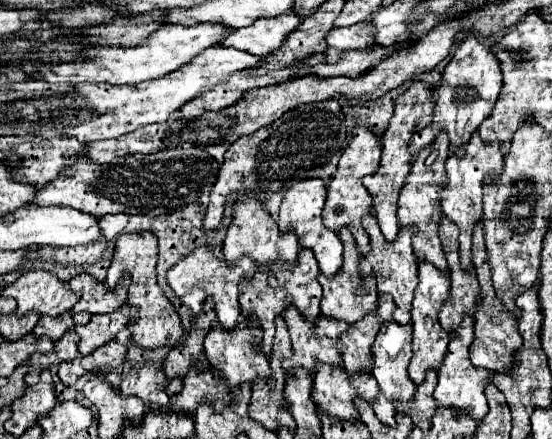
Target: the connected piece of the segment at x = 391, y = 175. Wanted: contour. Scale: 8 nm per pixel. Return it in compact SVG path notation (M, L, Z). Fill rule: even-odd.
M414 80L412 86L400 94L394 102L394 116L390 118L390 124L382 136L382 160L380 160L380 168L364 178L364 186L370 192L370 196L374 198L374 210L380 222L380 230L386 236L386 240L394 240L398 234L398 218L396 218L396 210L398 210L398 194L404 186L404 180L410 172L412 166L412 154L408 152L410 146L410 138L416 132L418 126L428 126L432 120L432 108L434 108L434 92L426 82Z

